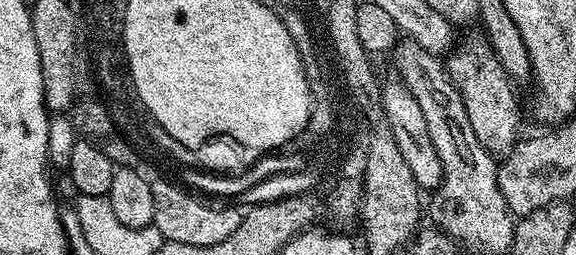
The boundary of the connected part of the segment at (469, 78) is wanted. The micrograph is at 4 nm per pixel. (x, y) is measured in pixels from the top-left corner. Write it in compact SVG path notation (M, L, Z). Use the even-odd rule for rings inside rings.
M488 39L469 40L461 49L458 47L447 58L449 76L457 85L463 97L463 106L471 118L471 128L479 142L492 154L504 154L517 143L521 128L521 108L513 93L514 81L503 70L496 53Z

